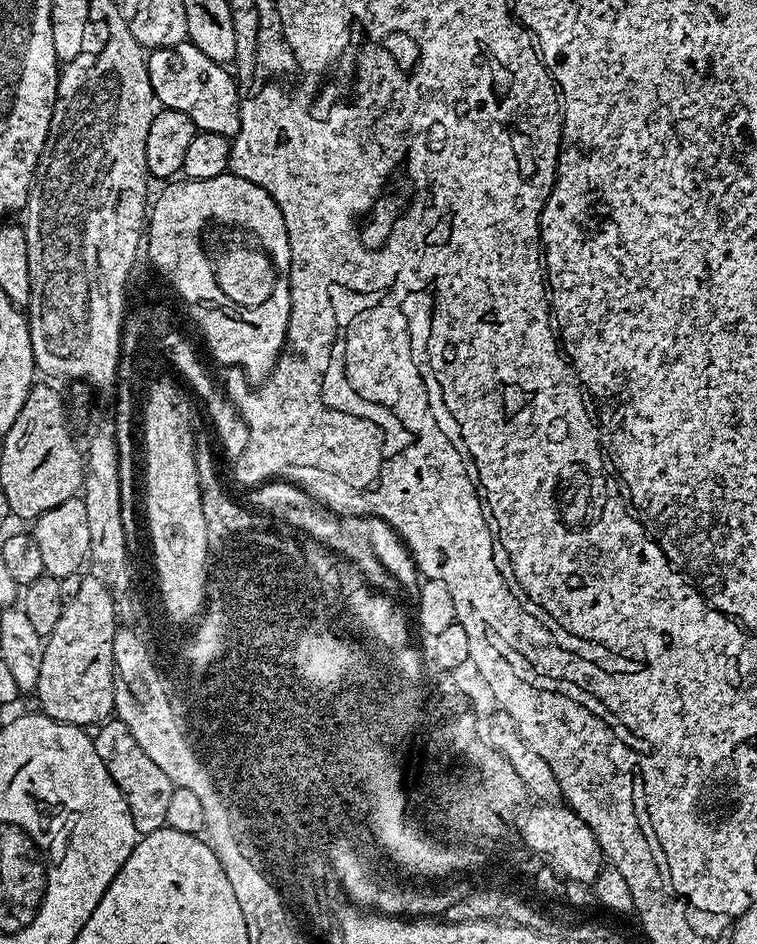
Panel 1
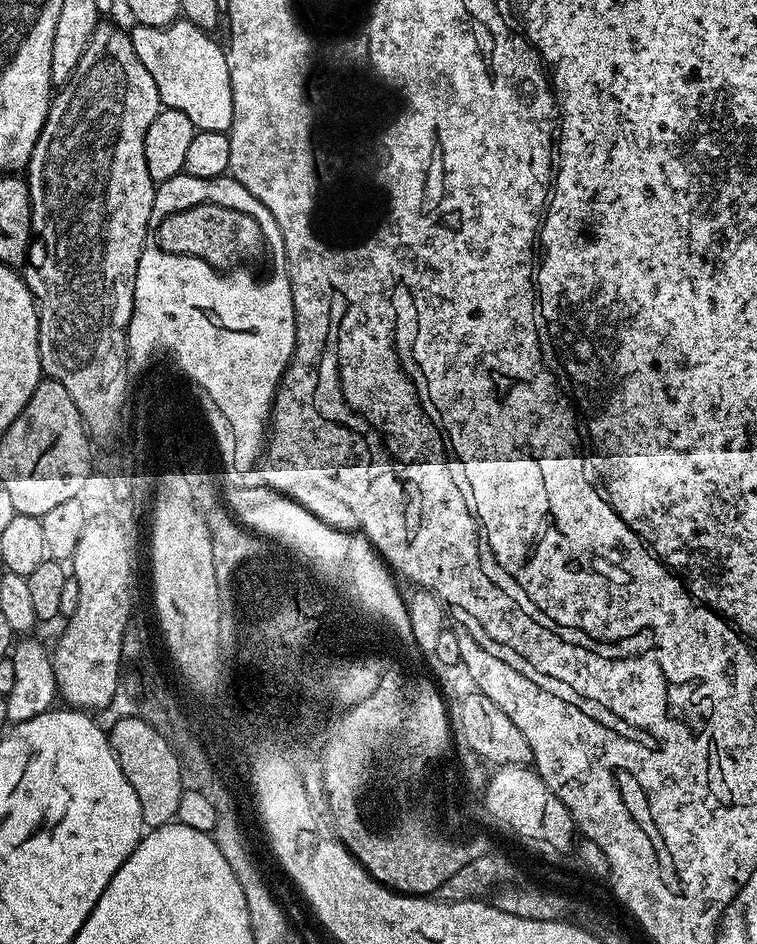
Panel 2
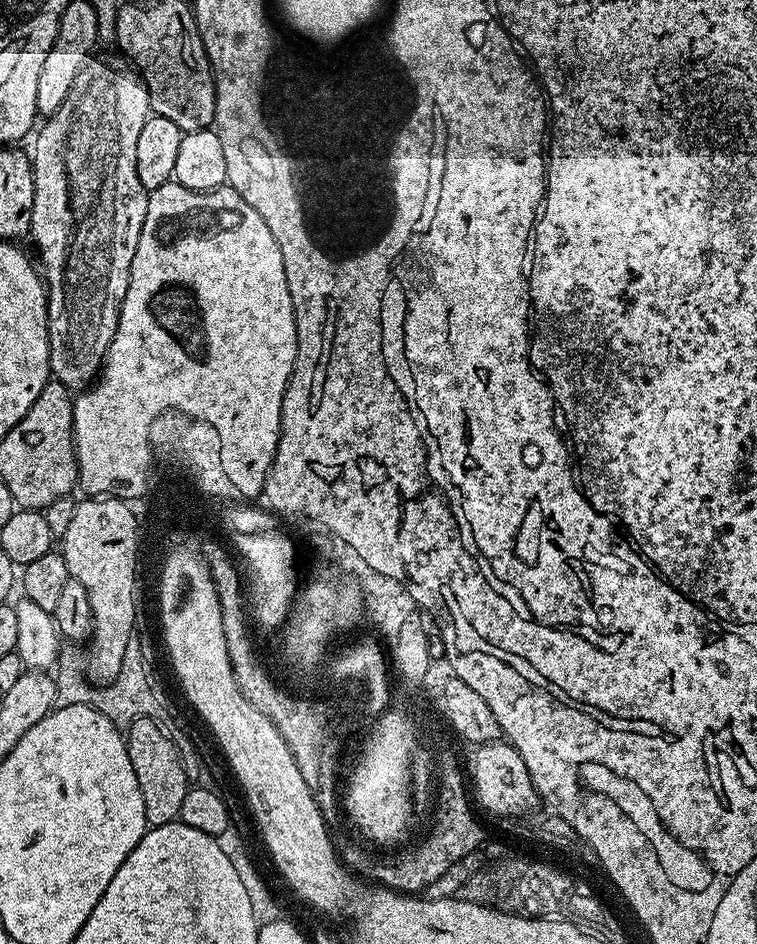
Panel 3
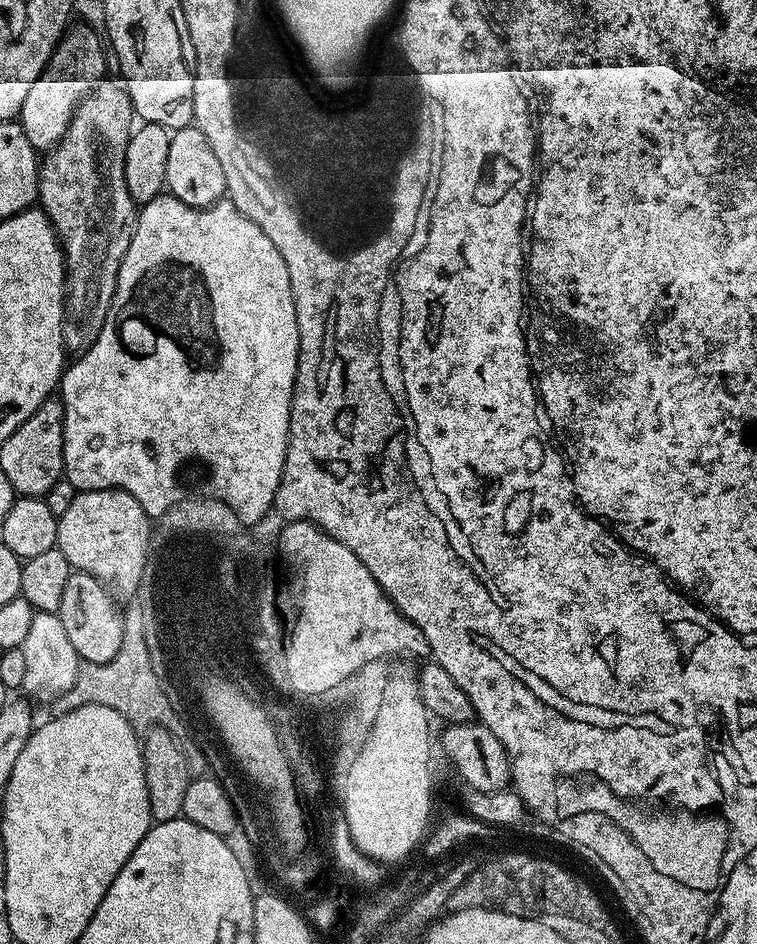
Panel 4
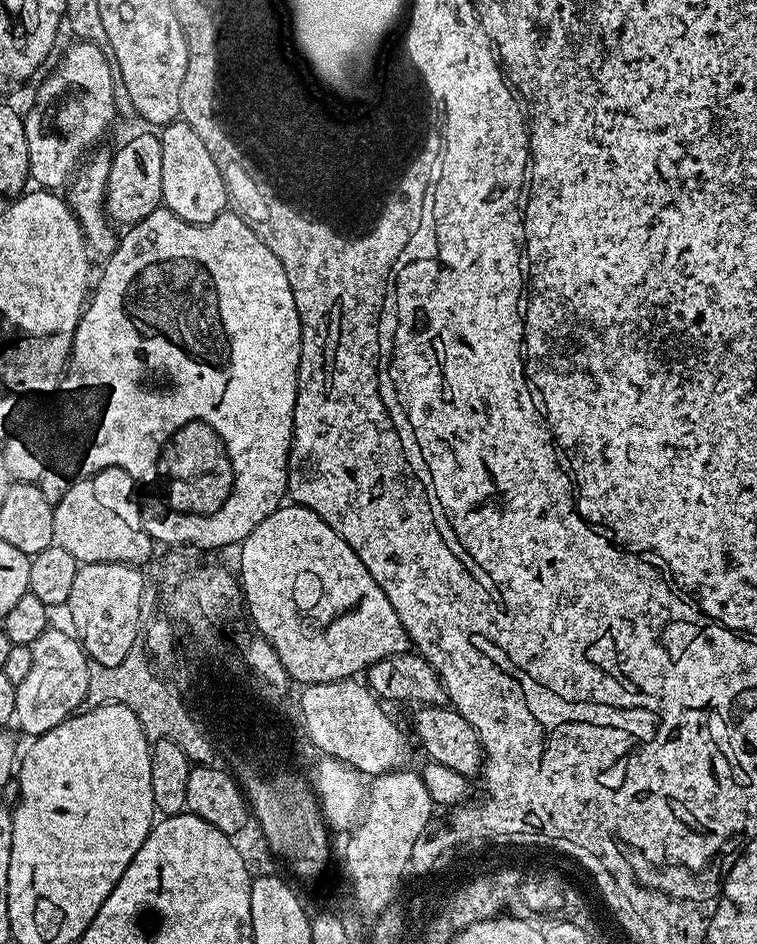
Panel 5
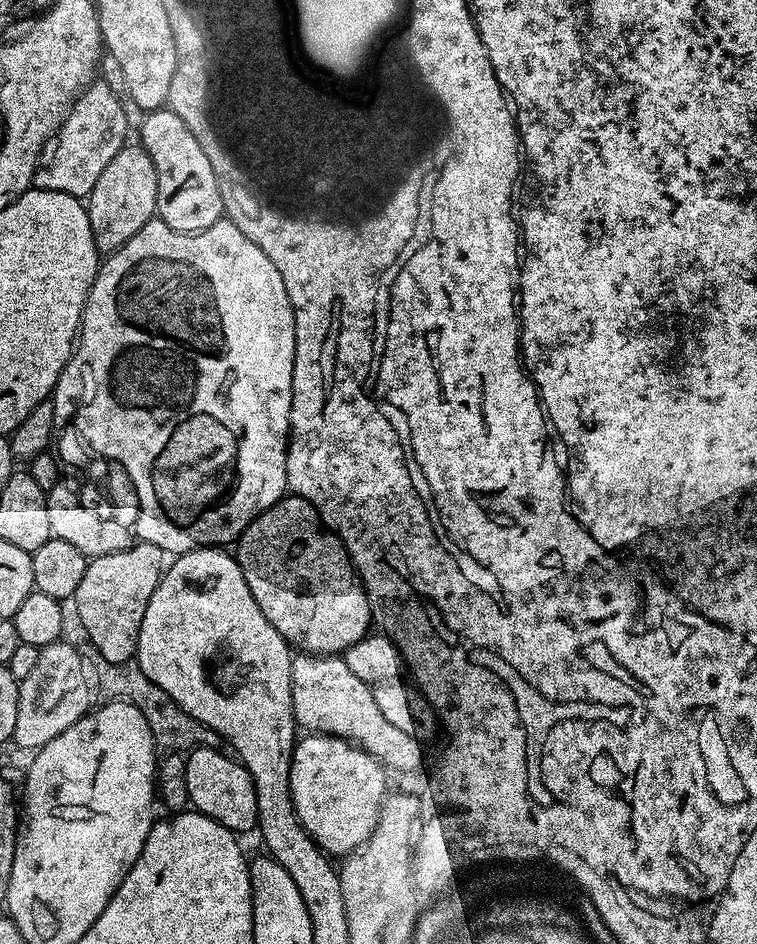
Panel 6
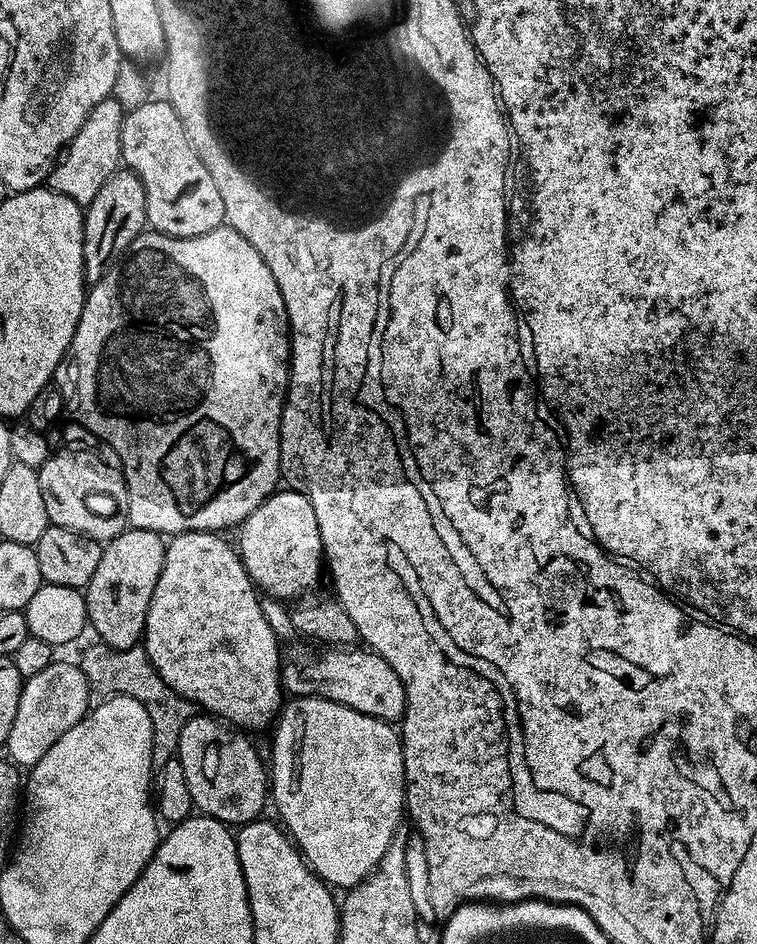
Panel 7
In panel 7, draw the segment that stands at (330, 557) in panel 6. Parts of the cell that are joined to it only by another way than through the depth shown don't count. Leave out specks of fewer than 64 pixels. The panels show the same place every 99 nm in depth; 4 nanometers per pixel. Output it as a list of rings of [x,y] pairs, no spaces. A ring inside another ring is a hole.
[[[277,490],[273,492],[272,495],[264,499],[264,501],[262,502],[262,506],[258,506],[258,510],[254,510],[254,514],[250,514],[249,516],[246,517],[246,519],[244,519],[244,523],[239,525],[238,533],[239,532],[240,532],[240,544],[238,543],[238,551],[240,554],[240,560],[244,563],[244,568],[248,571],[248,576],[252,579],[253,584],[256,585],[257,589],[259,589],[261,593],[264,593],[264,592],[302,592],[300,594],[308,594],[313,591],[313,589],[311,590],[311,588],[315,586],[316,579],[319,578],[320,572],[322,576],[322,569],[325,567],[326,561],[324,559],[324,547],[322,546],[322,538],[320,537],[320,531],[318,530],[318,518],[314,518],[314,506],[310,506],[310,502],[308,501],[307,498],[304,497],[303,492],[298,492],[295,490]]]

